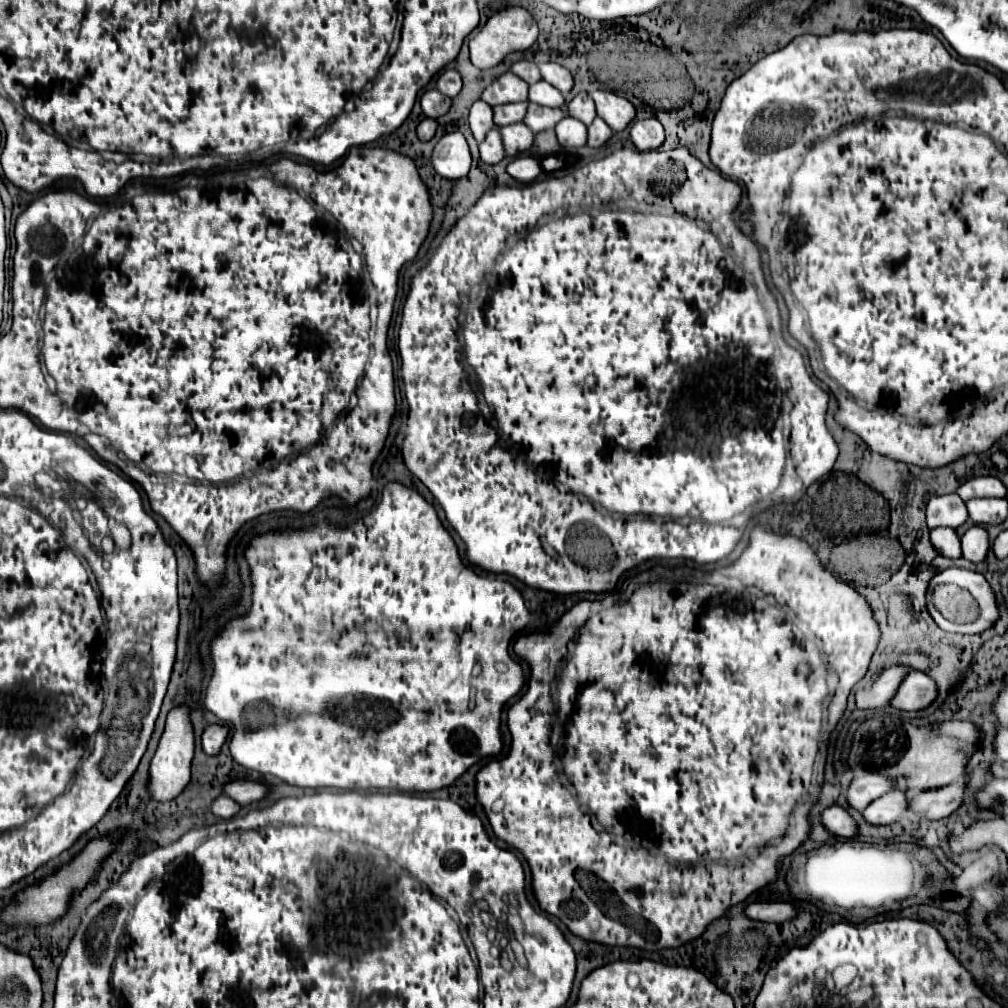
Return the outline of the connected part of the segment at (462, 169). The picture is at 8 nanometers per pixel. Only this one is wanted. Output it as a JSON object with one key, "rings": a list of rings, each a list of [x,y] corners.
{"rings":[[[452,132],[440,138],[440,142],[432,152],[432,164],[436,172],[444,178],[450,180],[464,178],[470,172],[470,164],[472,164],[466,138],[460,132]]]}

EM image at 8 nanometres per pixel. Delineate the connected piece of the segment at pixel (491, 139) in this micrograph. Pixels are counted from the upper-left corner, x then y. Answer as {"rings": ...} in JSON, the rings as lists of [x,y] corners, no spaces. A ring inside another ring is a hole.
{"rings":[[[492,130],[484,142],[480,142],[480,158],[486,164],[498,164],[506,158],[504,146],[502,146],[502,136],[498,130]]]}

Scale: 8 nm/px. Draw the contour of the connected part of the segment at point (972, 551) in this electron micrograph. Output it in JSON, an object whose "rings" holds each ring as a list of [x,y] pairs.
{"rings":[[[982,526],[968,528],[960,540],[962,540],[962,552],[964,552],[966,560],[970,560],[974,564],[986,560],[988,552],[990,552],[990,540]]]}

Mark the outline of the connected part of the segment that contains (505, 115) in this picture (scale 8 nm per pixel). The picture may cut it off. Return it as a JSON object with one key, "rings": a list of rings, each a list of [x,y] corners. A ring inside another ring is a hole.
{"rings":[[[518,102],[518,104],[502,104],[502,106],[494,106],[494,118],[498,126],[506,126],[506,124],[516,124],[522,122],[528,110],[528,102]]]}

